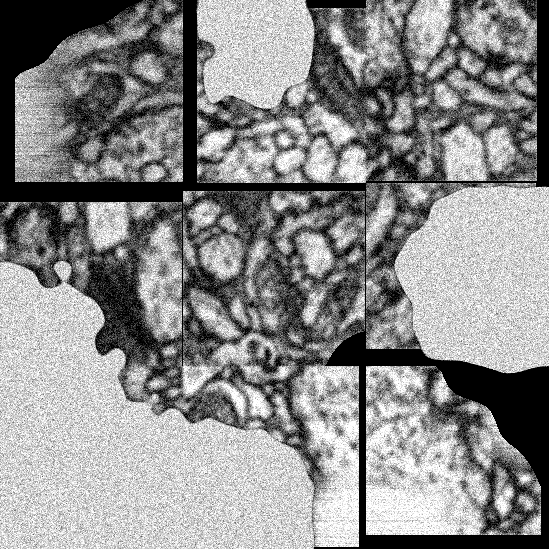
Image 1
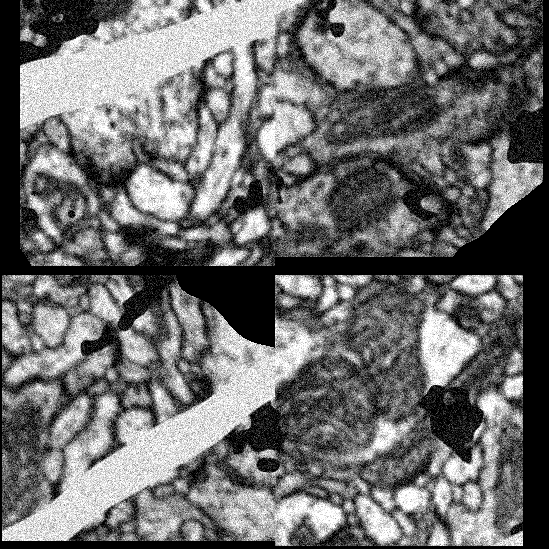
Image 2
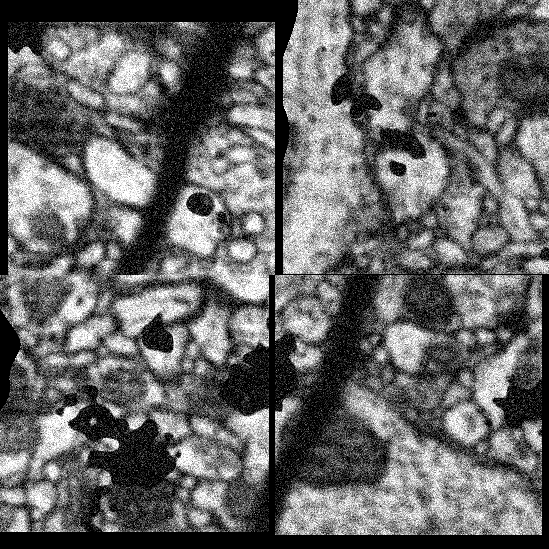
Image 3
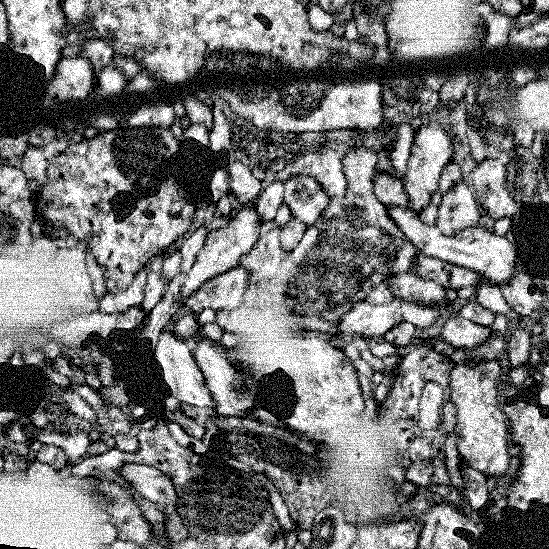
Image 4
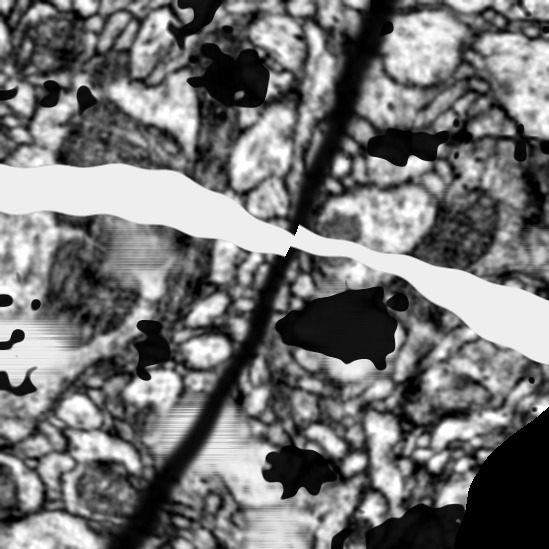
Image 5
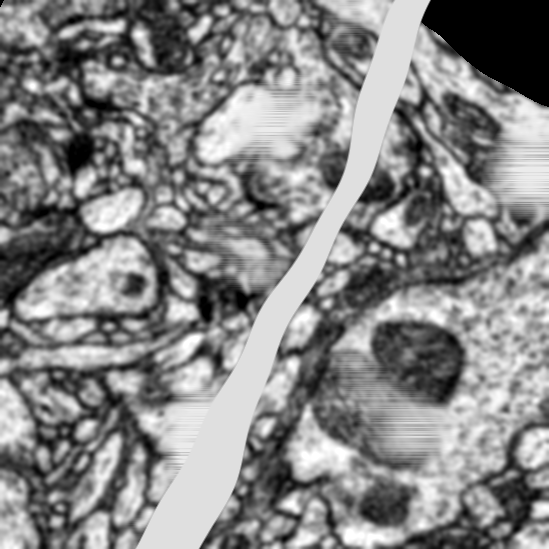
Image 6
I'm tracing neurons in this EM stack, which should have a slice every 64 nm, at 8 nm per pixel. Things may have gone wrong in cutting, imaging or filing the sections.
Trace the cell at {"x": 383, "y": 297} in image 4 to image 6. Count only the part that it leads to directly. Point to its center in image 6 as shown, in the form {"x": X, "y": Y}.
{"x": 185, "y": 349}

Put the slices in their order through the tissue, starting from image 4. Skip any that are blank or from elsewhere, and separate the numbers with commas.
4, 2, 1, 5, 3, 6

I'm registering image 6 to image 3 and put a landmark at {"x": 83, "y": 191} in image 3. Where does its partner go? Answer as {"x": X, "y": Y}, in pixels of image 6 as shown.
{"x": 119, "y": 241}

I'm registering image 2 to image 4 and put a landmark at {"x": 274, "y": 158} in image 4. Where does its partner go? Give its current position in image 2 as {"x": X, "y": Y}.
{"x": 420, "y": 458}

